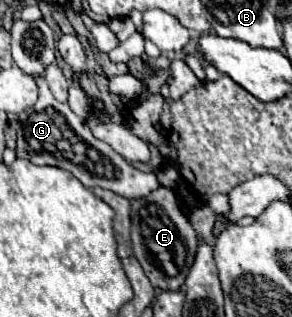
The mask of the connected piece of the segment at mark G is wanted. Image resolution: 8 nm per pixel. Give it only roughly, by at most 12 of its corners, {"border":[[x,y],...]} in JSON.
{"border":[[38,79],[16,157],[128,201],[160,187]]}

